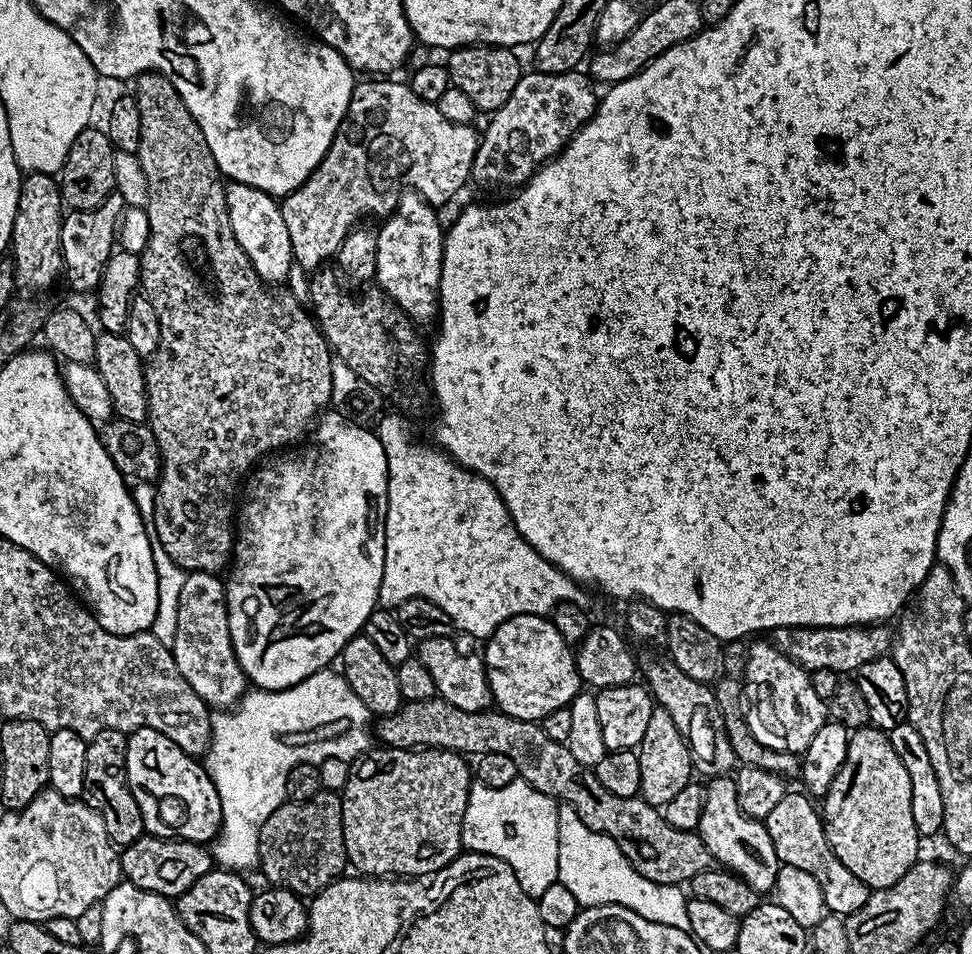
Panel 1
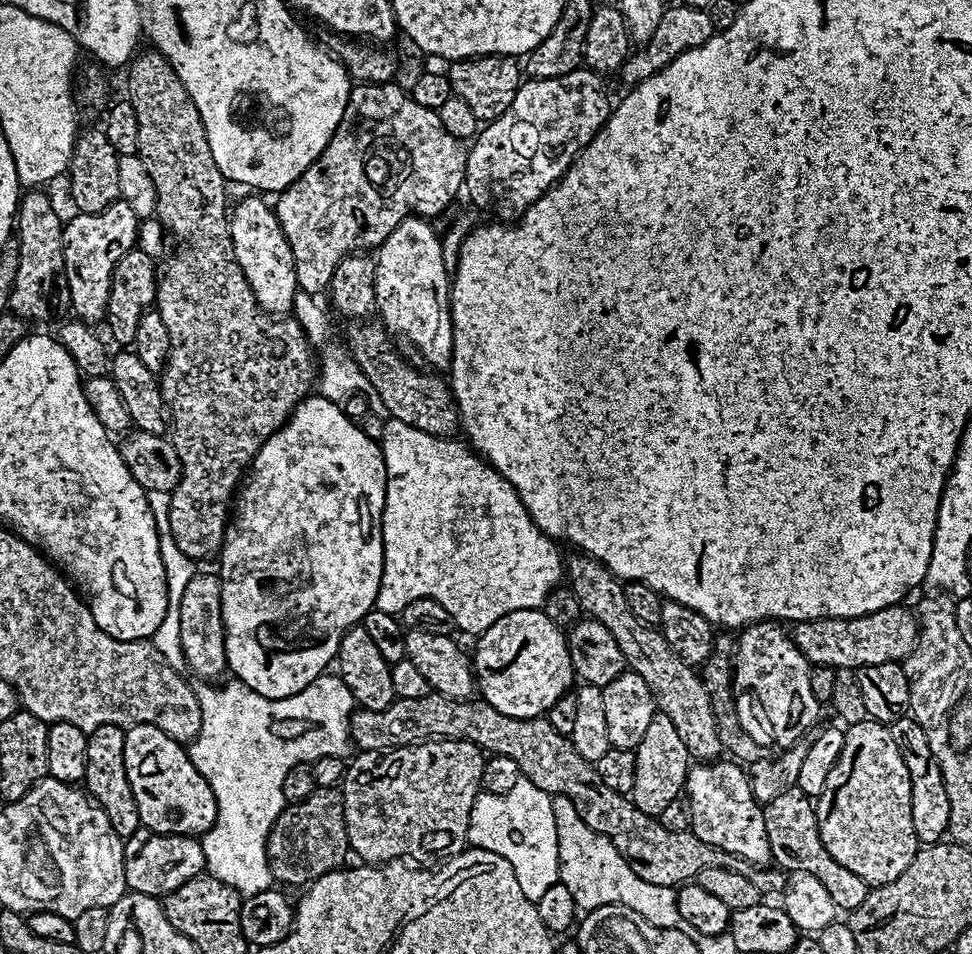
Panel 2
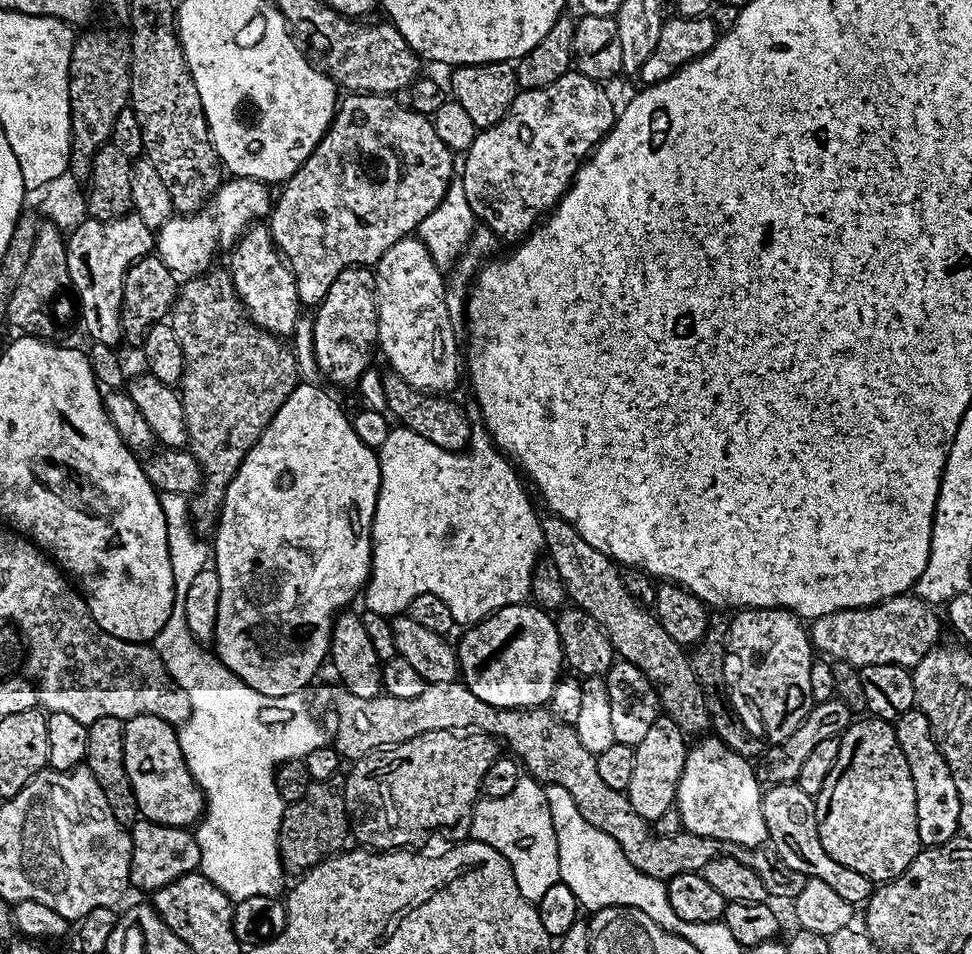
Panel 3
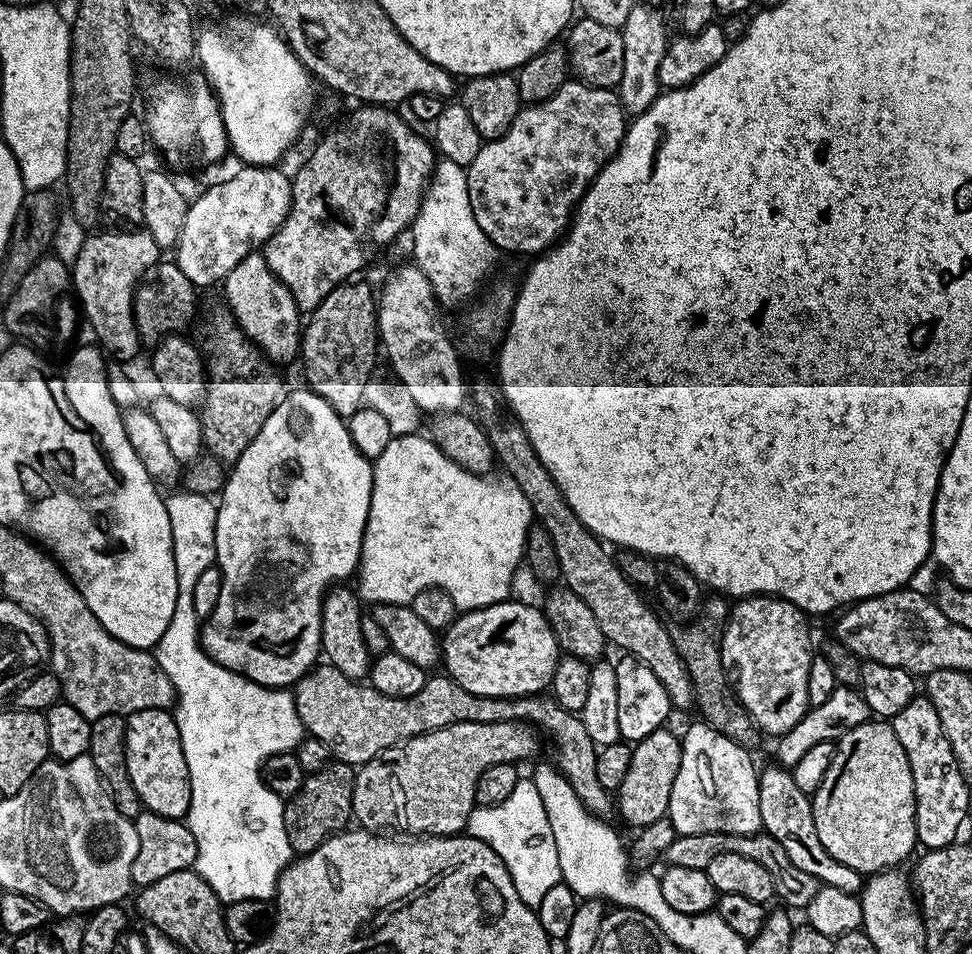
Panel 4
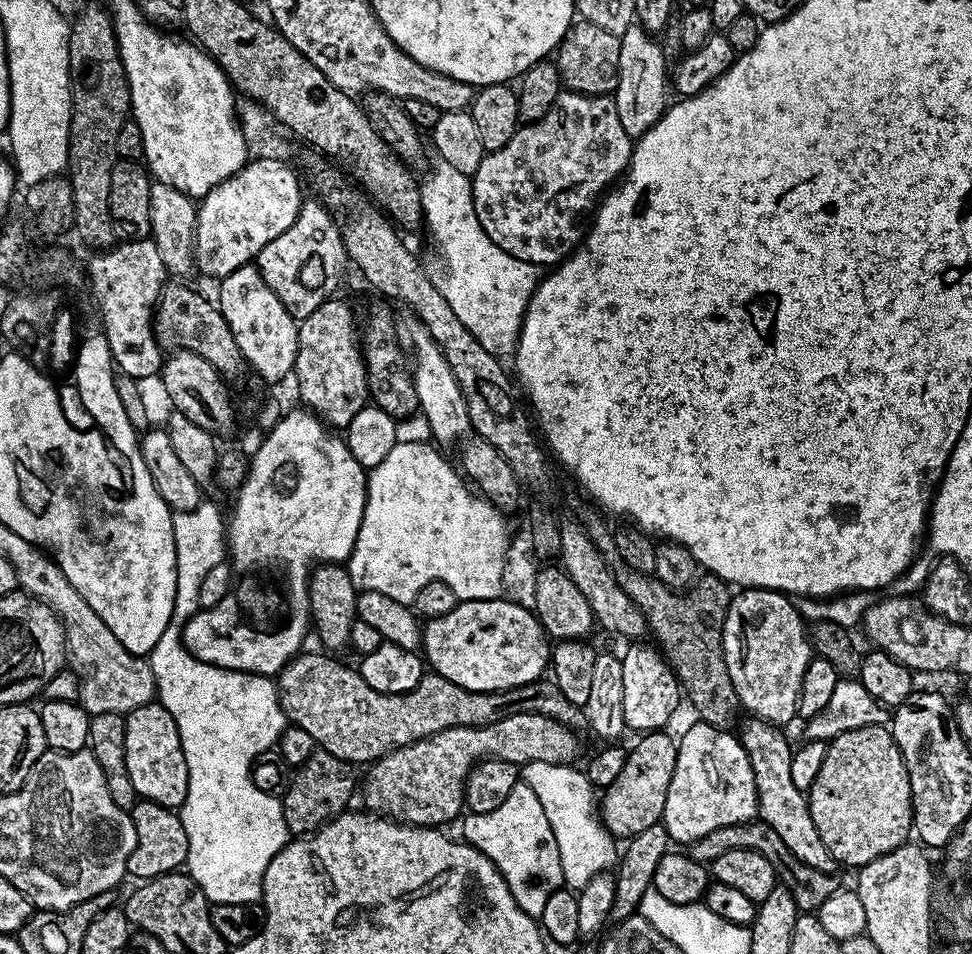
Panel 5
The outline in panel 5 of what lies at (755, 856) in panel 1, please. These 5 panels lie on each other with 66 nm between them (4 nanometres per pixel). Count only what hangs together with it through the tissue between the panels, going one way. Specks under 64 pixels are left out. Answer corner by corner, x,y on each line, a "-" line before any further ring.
695,722
684,732
684,737
679,737
676,746
676,765
674,778
670,778
670,790
666,794
664,807
663,826
668,831
669,841
680,846
690,846
698,838
710,834
710,830
718,830
718,826
734,826
746,824
758,816
756,803
756,783
754,770
750,766
750,758
746,750
740,745
731,731
715,728
703,722

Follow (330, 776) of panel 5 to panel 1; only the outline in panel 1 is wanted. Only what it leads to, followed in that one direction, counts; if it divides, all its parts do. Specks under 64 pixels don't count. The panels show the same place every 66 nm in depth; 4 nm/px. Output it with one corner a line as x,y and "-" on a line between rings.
322,790
306,802
285,802
280,805
260,831
259,871
264,871
269,885
289,888
308,898
321,892
327,884
341,879
349,863
344,845
342,802
335,792

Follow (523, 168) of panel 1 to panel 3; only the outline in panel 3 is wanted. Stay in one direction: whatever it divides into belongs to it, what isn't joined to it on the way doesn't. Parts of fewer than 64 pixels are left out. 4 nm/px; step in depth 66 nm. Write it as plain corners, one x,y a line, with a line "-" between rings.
570,70
565,76
558,78
558,82
550,82
550,86
545,88
517,91
508,113
494,126
477,131
474,142
462,156
466,199
475,219
481,225
489,227
500,242
523,240
537,227
541,218
551,213
576,179
576,172
581,164
616,125
618,108
617,105
612,105
604,88
607,87
601,81
591,80
580,72

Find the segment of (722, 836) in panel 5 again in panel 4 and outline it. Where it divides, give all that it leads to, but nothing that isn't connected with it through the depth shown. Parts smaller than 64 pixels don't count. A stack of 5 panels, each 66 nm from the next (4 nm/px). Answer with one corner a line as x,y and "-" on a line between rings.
763,830
745,836
742,834
726,834
725,832
677,836
674,842
670,842
670,846
663,854
663,859
674,866
706,870
717,854
743,854
744,857
758,862
758,866
762,866
762,870
766,870
766,874
770,874
770,878
774,878
775,899
781,900
784,904
789,904
789,906
784,905
789,909
807,909
808,903
814,898
814,894
818,894
818,890
822,886
820,880
814,878
814,874
806,874
806,870
798,870
798,866
794,866
794,862
790,862
786,850
782,850
778,838
769,836

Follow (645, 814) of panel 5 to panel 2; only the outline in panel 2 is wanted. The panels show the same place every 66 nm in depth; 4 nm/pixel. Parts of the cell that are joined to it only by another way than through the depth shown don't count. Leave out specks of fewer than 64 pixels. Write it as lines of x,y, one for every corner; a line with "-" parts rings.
656,711
654,718
650,718
650,726
642,742
634,749
636,754
636,769
634,770
634,786
630,799
642,814
659,817
669,802
681,799
688,782
690,757
686,746
682,743
674,722
666,718
666,714

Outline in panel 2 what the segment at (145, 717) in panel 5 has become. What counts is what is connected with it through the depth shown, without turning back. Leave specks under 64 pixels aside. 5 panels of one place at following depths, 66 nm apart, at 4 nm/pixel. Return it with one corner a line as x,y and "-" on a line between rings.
133,724
124,733
126,738
126,774
130,778
130,786
134,790
134,798
138,802
138,814
143,827
152,832
167,836
195,836
204,835
214,826
216,821
216,803
214,794
202,778
202,774
188,757
185,745
181,741
170,738
158,726
153,724

